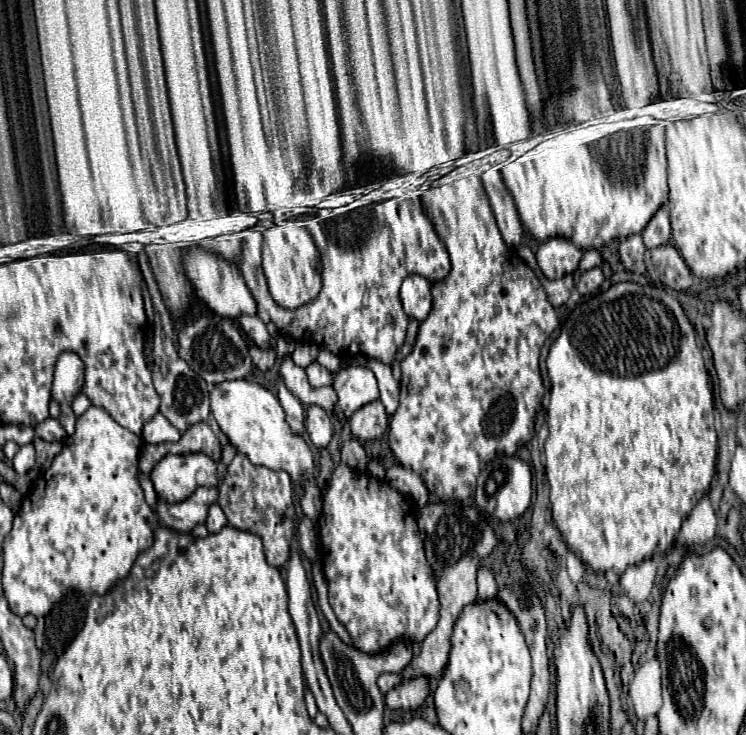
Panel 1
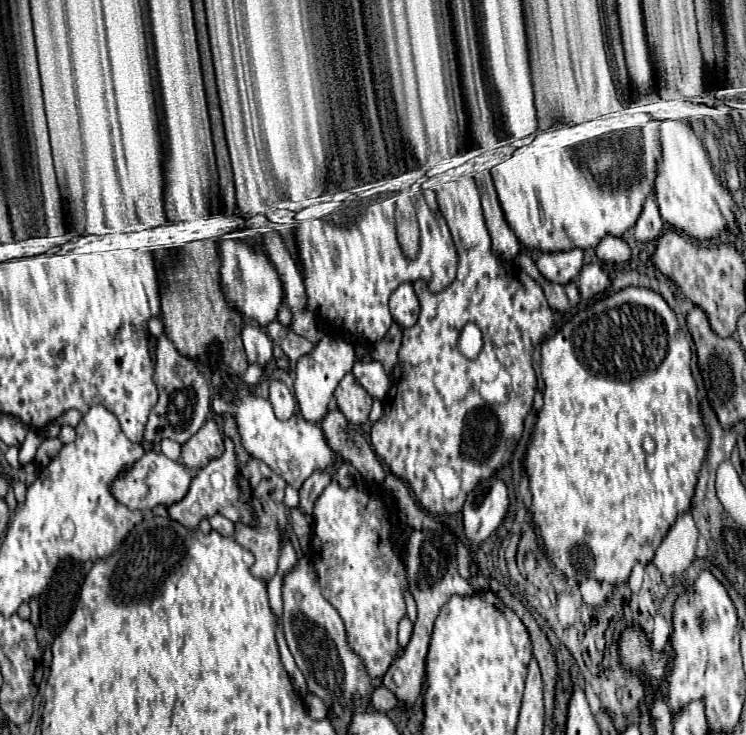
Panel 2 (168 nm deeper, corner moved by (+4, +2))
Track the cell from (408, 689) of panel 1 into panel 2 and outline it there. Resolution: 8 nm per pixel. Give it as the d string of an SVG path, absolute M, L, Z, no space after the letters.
M380 685L372 693L372 705L378 711L390 711L390 709L394 709L398 705L398 699L396 699L396 695L392 691L388 691L384 685Z

